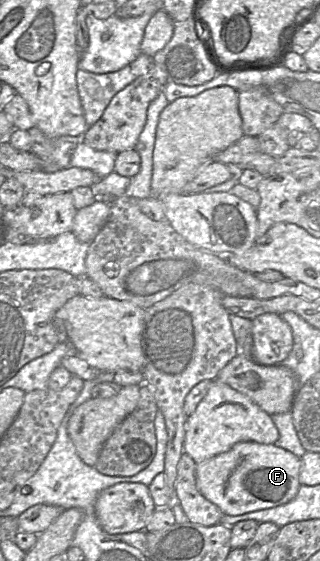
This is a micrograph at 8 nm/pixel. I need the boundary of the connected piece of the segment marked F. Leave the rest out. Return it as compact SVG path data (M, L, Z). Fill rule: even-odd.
M239 442L228 451L220 453L196 466L196 487L224 515L237 516L257 510L283 505L292 500L300 488L301 458L275 444Z

